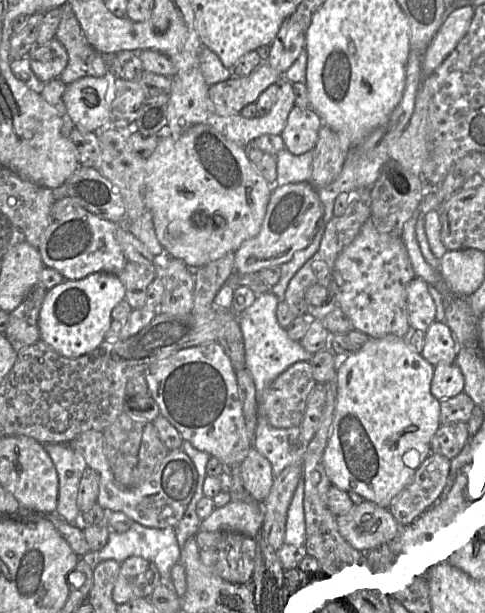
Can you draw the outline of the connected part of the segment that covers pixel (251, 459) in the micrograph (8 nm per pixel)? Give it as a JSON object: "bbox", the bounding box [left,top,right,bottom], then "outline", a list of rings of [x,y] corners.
{"bbox":[240,447,275,504],"outline":[[[253,447],[241,464],[240,471],[247,491],[255,502],[263,504],[275,480],[271,462]]]}

